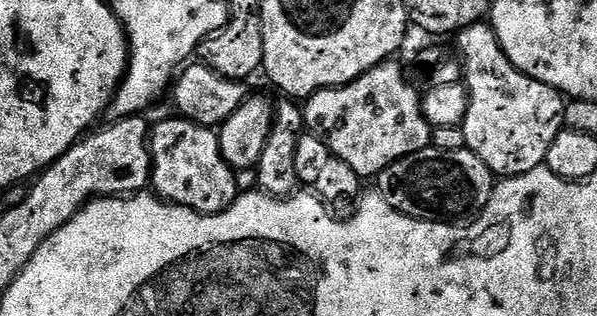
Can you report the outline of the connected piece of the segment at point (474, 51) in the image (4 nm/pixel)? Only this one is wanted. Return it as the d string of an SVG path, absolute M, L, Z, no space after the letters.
M488 22L456 32L455 46L465 65L463 86L469 93L463 124L466 148L477 154L497 177L510 179L542 166L551 141L565 127L566 96L515 69Z

